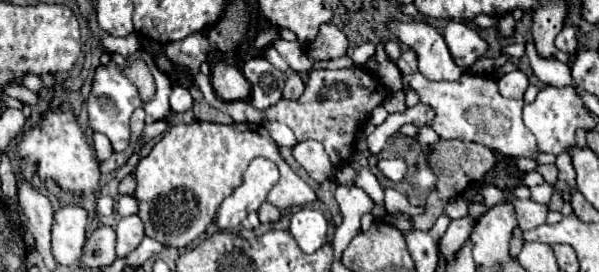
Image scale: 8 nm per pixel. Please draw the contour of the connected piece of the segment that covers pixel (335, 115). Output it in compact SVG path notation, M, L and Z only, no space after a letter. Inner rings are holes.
M361 68L311 70L309 78L307 78L305 92L301 94L299 100L281 98L279 104L273 104L271 108L265 108L263 112L259 112L257 108L251 108L251 104L247 104L247 100L233 100L233 102L219 100L219 96L215 94L215 90L211 86L211 78L205 74L197 74L197 84L199 84L205 100L213 108L229 114L235 122L263 124L267 120L275 120L275 122L287 124L293 130L297 142L305 142L305 140L323 142L325 152L331 158L331 164L335 168L341 168L343 164L347 164L351 160L351 156L355 152L357 138L359 138L363 126L367 124L371 110L377 108L379 104L383 104L383 100L387 98L387 90L377 80L377 76L369 74L367 70L361 70Z

